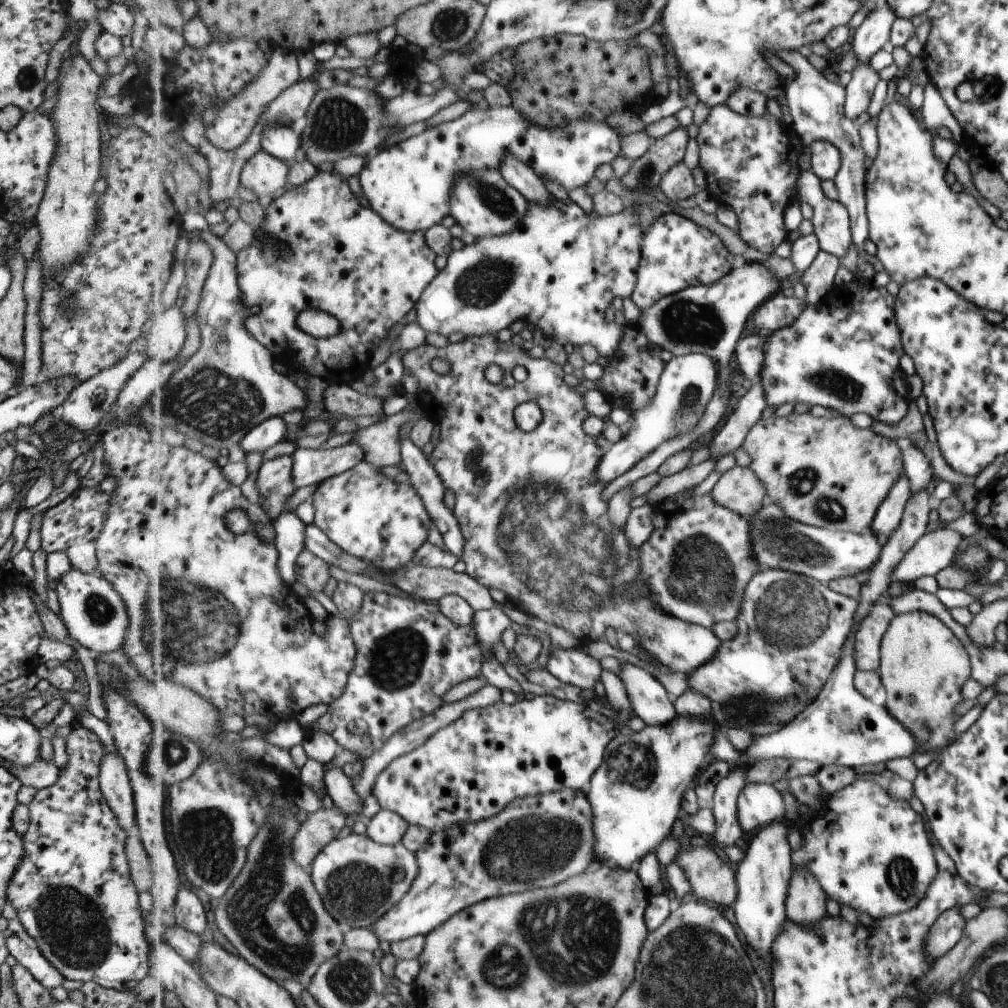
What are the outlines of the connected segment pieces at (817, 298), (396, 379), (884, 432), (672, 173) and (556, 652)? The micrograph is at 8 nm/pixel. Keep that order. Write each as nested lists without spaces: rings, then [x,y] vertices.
[[[825,251],[817,252],[817,258],[813,264],[802,274],[803,284],[807,287],[806,304],[816,305],[820,303],[824,294],[833,287],[833,276],[839,268],[839,260],[836,256]]]
[[[403,349],[395,351],[383,364],[373,370],[373,374],[377,378],[376,384],[367,386],[360,379],[355,379],[351,386],[361,394],[365,393],[382,399],[389,398],[389,396],[395,394],[393,392],[394,386],[402,382],[402,378],[406,373],[406,366],[404,365],[406,352]]]
[[[915,402],[909,408],[909,416],[901,420],[901,424],[885,424],[872,420],[868,427],[874,434],[890,440],[908,439],[924,455],[928,455],[927,437],[922,424],[922,415],[919,413]]]
[[[681,162],[663,175],[659,188],[671,201],[687,200],[698,193],[691,169]]]
[[[578,647],[554,648],[549,653],[547,670],[559,680],[587,690],[594,689],[603,674],[601,662]]]

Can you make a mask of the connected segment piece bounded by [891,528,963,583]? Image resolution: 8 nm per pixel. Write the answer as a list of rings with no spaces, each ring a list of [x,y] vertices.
[[[947,528],[923,533],[892,570],[892,580],[913,583],[919,577],[935,576],[951,564],[962,540],[959,532]]]

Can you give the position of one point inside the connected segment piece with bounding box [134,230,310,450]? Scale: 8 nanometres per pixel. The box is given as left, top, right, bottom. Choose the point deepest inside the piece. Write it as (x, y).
(228, 387)

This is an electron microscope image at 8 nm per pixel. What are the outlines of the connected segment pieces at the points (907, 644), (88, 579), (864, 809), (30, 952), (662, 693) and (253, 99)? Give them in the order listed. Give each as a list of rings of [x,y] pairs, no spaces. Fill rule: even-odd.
[[[917,611],[893,615],[888,631],[884,632],[880,651],[881,662],[877,673],[886,690],[886,711],[913,735],[918,744],[916,753],[922,754],[933,748],[939,748],[939,752],[956,737],[953,734],[953,723],[958,718],[955,708],[963,703],[960,688],[969,678],[968,652],[963,650],[962,642],[941,619]]]
[[[69,569],[55,582],[60,606],[59,618],[70,638],[93,654],[108,653],[120,648],[127,626],[127,613],[113,587],[97,572]]]
[[[860,778],[844,786],[841,790],[837,790],[837,792],[828,795],[823,804],[821,804],[819,810],[817,810],[815,820],[815,830],[807,830],[806,836],[803,834],[805,843],[800,850],[792,852],[792,861],[794,862],[795,869],[805,867],[813,872],[826,896],[836,900],[836,903],[840,905],[848,904],[853,910],[856,910],[857,914],[858,912],[865,912],[865,914],[868,914],[875,921],[883,917],[911,910],[911,908],[923,898],[925,889],[932,881],[937,870],[935,870],[935,860],[933,860],[931,846],[929,846],[927,836],[925,836],[925,830],[923,830],[923,826],[921,826],[921,816],[915,814],[915,812],[909,808],[909,802],[889,796],[887,791],[883,790],[881,786],[877,785],[872,780],[869,781]]]
[[[19,921],[8,922],[3,931],[3,938],[8,954],[11,954],[17,963],[23,965],[36,981],[48,989],[61,986],[64,978],[45,960],[35,940],[25,932]]]
[[[623,661],[618,674],[625,683],[634,715],[646,725],[669,724],[678,715],[674,699],[651,672]]]
[[[278,47],[271,54],[270,63],[257,75],[257,78],[241,91],[234,99],[223,104],[218,114],[213,120],[211,127],[206,128],[208,139],[217,148],[234,151],[243,146],[245,141],[253,134],[254,128],[259,122],[260,116],[268,106],[290,86],[293,86],[301,74],[297,74],[299,68],[299,58],[293,50]]]

